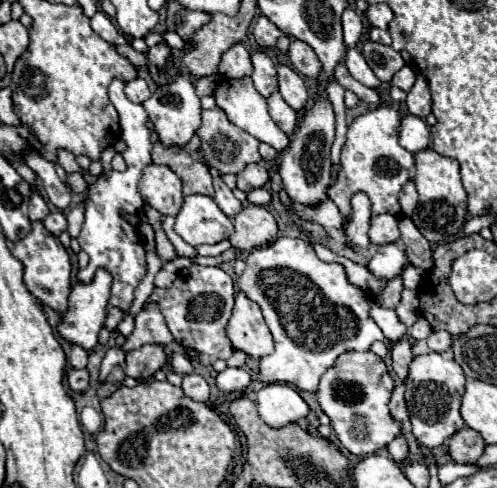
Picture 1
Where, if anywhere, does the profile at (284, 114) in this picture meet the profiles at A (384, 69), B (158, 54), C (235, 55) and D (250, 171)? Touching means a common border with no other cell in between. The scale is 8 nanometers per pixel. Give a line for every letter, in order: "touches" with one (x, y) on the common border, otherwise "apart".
A: apart
B: apart
C: apart
D: apart

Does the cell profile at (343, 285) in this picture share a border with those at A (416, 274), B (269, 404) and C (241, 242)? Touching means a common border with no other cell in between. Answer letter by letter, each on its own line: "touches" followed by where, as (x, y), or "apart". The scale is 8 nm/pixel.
A: apart
B: touches (281, 383)
C: touches (263, 246)

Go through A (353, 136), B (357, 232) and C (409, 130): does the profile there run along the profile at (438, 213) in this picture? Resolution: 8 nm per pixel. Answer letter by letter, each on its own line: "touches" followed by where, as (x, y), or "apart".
A: touches (415, 167)
B: apart
C: touches (421, 149)

